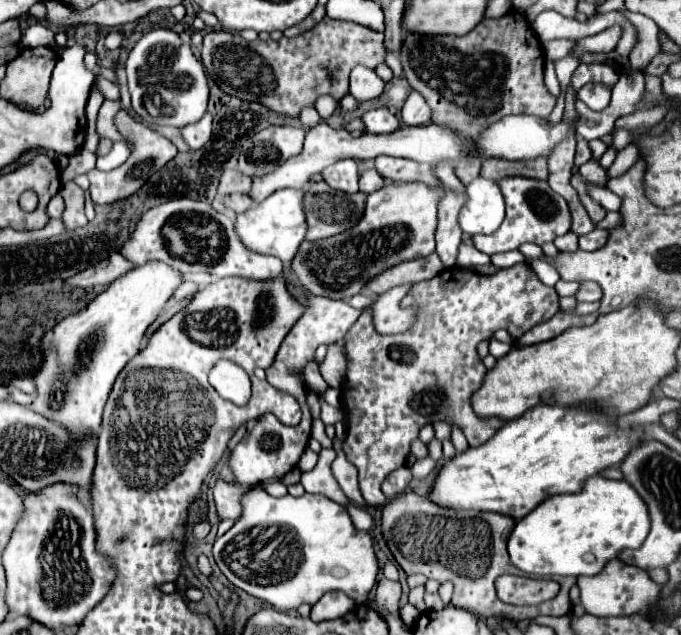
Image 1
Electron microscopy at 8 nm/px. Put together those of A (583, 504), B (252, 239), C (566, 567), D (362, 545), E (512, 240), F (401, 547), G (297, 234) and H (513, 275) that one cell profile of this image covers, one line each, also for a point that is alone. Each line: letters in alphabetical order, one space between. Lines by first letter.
A C
B G
D
E
F
H

